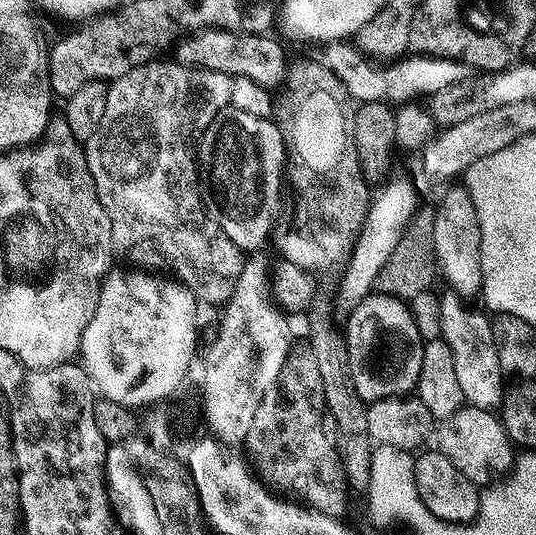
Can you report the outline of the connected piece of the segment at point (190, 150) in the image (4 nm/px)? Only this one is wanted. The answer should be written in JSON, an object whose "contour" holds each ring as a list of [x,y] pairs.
{"contour":[[[167,58],[151,60],[147,64],[137,66],[137,70],[129,70],[129,74],[110,81],[105,106],[105,118],[101,118],[101,126],[97,126],[97,134],[93,134],[93,138],[85,141],[89,174],[95,183],[97,198],[101,202],[101,206],[105,206],[105,214],[109,214],[111,246],[114,255],[118,259],[120,256],[121,259],[128,260],[128,262],[123,262],[139,270],[162,270],[164,273],[174,274],[179,283],[191,289],[191,293],[202,301],[204,305],[219,304],[218,306],[223,306],[231,299],[231,295],[237,286],[239,275],[243,269],[245,253],[242,248],[237,247],[227,237],[225,230],[221,230],[221,226],[217,226],[217,222],[211,219],[211,215],[207,212],[207,207],[203,204],[199,164],[197,163],[197,145],[200,143],[203,131],[214,122],[216,116],[224,108],[230,105],[232,77],[227,76],[225,73],[214,72],[211,69],[183,65],[171,58],[170,60],[163,59]]]}

